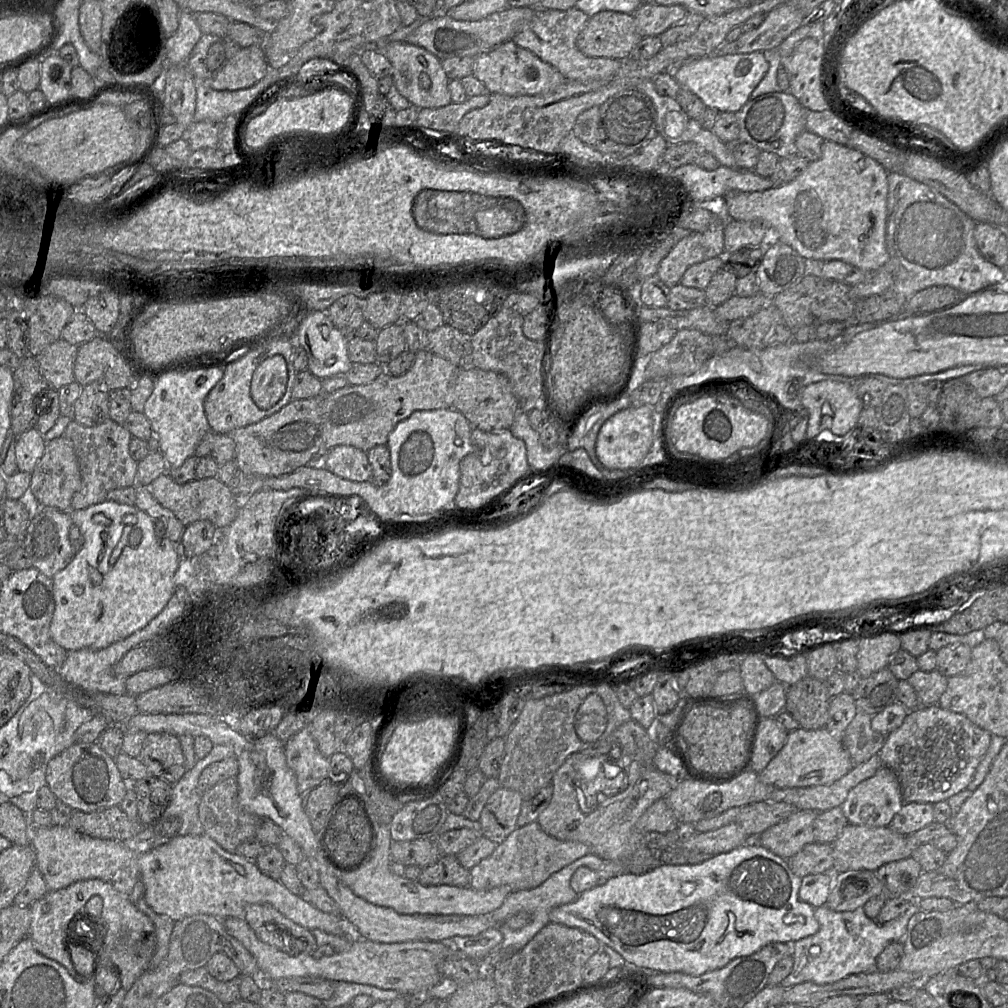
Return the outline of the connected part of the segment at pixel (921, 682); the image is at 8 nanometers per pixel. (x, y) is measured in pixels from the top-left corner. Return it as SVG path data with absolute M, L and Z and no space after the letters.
M918 669L906 680L914 687L919 706L937 704L948 685L948 677L937 669Z

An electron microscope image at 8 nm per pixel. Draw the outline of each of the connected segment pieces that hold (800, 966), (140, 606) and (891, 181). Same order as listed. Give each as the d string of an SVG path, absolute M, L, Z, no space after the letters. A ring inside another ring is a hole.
M916 903L900 917L879 924L865 915L863 907L847 912L837 912L826 905L814 909L819 930L794 942L792 972L780 983L784 988L791 988L804 982L830 984L851 975L876 970L877 957L888 944L903 940L910 918L917 911L921 911Z
M104 500L85 509L70 508L67 511L73 524L79 527L84 544L69 564L52 577L55 610L50 635L67 651L99 650L143 628L166 606L176 586L175 573L180 561L177 543L160 537L155 530L155 521L134 505ZM115 532L119 532L121 537L118 544L111 547L108 540Z
M888 173L886 247L889 260L883 269L893 277L893 291L901 297L912 295L932 286L950 286L966 294L978 293L1002 283L1006 269L986 260L979 252L974 237L977 222L967 216L955 203L927 184L903 173Z

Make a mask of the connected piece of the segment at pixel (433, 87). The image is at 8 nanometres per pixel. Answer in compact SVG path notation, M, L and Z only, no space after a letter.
M384 41L381 49L392 65L393 84L399 93L416 108L439 108L449 105L449 77L445 73L442 60L426 49L405 41Z

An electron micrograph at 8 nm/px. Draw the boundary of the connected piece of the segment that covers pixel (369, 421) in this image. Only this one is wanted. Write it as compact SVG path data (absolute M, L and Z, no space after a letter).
M430 350L415 354L413 365L401 376L384 372L368 384L347 385L330 394L322 392L320 414L324 451L348 445L367 452L375 446L386 445L394 427L413 412L452 408L458 368Z

